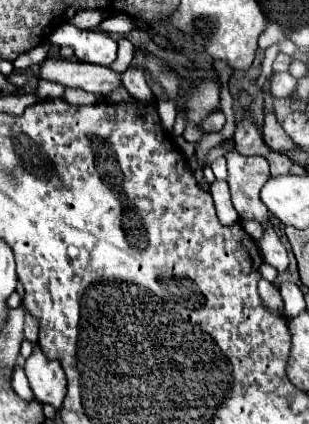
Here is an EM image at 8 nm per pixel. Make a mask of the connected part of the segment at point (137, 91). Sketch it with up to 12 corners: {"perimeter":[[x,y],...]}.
{"perimeter":[[139,66],[123,72],[123,86],[137,100],[151,102],[153,92]]}

